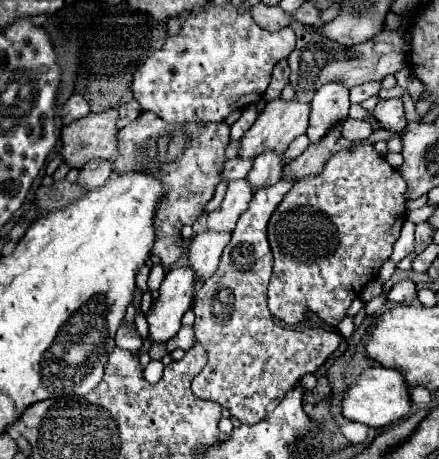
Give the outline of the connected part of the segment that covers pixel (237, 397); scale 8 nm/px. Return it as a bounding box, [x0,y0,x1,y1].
[192,180,342,424]

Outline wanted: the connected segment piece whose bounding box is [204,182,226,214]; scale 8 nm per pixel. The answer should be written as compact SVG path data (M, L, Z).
M220 182L220 186L216 188L216 194L214 194L214 198L206 204L206 208L204 208L204 214L208 214L208 212L214 212L218 206L220 206L220 202L222 202L222 198L224 198L224 192L226 192L226 184L224 182Z

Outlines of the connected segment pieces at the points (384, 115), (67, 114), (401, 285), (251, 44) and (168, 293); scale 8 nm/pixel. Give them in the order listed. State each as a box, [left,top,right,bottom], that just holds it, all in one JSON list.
[[372,98,406,134],[60,94,90,124],[388,280,416,304],[132,2,296,124],[148,268,194,342]]

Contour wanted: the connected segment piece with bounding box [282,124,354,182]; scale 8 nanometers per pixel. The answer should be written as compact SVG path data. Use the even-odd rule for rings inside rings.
M338 124L334 130L328 132L326 138L322 138L322 142L318 142L316 146L310 146L298 160L290 162L290 166L284 168L282 178L286 180L302 180L306 176L318 176L320 170L324 168L326 160L336 154L338 150L346 150L350 148L354 142L348 142L346 138L340 138L340 126Z

